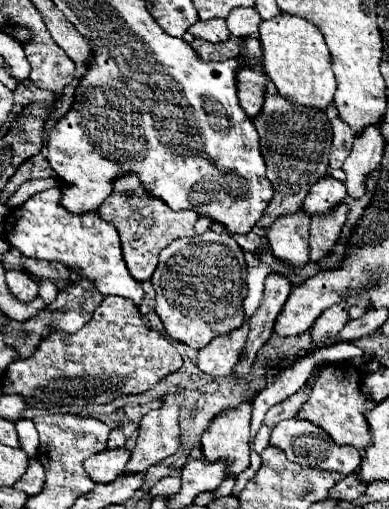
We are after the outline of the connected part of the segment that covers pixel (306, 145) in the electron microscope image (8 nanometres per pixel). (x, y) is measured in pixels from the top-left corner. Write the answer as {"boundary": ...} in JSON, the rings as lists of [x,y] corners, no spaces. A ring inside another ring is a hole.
{"boundary":[[[271,80],[267,82],[267,100],[265,100],[265,106],[263,106],[263,112],[253,118],[255,122],[255,128],[261,136],[261,154],[265,158],[265,164],[267,164],[267,176],[271,180],[271,184],[275,186],[275,196],[273,200],[269,202],[269,206],[265,208],[265,214],[263,218],[257,222],[257,226],[253,228],[253,232],[259,236],[259,238],[251,238],[251,236],[245,236],[245,234],[233,234],[233,238],[237,240],[237,244],[247,250],[247,252],[265,252],[265,240],[263,236],[267,234],[271,222],[281,216],[281,214],[287,214],[287,212],[295,212],[301,208],[303,200],[307,198],[311,186],[323,178],[327,174],[327,166],[329,166],[329,148],[331,148],[331,124],[329,124],[329,118],[325,112],[319,112],[315,108],[299,108],[295,104],[291,104],[289,100],[283,100],[277,92],[275,92],[275,86],[271,84]]]}

